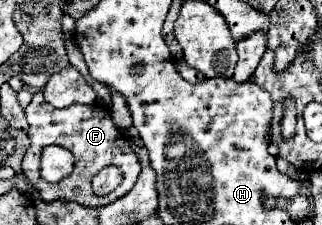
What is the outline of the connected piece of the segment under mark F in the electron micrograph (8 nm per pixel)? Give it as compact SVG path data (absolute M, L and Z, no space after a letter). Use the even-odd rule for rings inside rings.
M35 92L31 104L25 108L25 116L27 116L27 122L29 122L27 136L31 140L27 152L38 152L38 155L36 153L35 155L25 155L22 162L22 170L25 178L29 180L29 184L33 184L37 188L41 200L45 200L45 202L71 200L71 202L77 202L81 206L95 208L95 206L103 206L103 204L109 204L109 202L125 196L133 188L133 184L137 182L137 176L141 172L139 160L137 160L135 152L131 150L129 142L125 140L123 132L113 124L109 112L103 110L101 106L97 106L97 104L89 104L89 106L85 106L85 104L73 104L73 106L69 106L65 110L57 110L57 108L53 108L51 104L47 104L43 100L41 92ZM52 144L69 148L73 152L73 156L75 156L75 168L73 168L71 176L65 178L63 182L57 182L57 184L45 182L39 173L40 148ZM105 166L117 166L117 168L121 168L123 182L111 194L97 196L91 190L91 178L99 170L103 170Z

